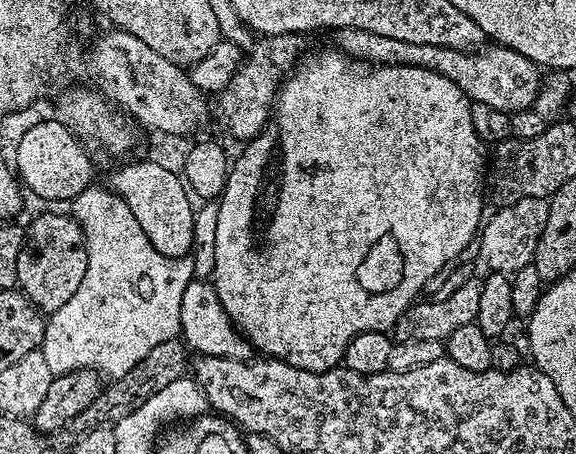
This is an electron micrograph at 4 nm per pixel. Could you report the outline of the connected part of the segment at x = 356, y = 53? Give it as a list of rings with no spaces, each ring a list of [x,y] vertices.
[[[339,28],[335,32],[335,46],[343,54],[363,59],[373,65],[414,65],[442,73],[462,89],[473,103],[494,105],[494,109],[506,112],[527,111],[539,97],[542,86],[541,68],[534,61],[522,57],[522,53],[503,45],[488,45],[469,52],[435,47],[434,45],[410,45],[410,41],[394,41],[394,37],[382,37],[366,29]]]

